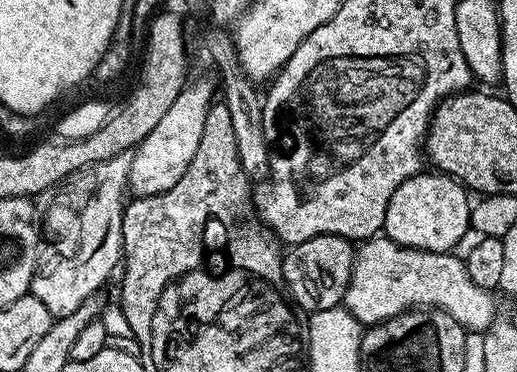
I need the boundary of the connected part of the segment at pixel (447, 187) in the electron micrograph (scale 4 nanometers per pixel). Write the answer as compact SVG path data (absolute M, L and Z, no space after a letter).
M431 172L415 173L410 179L406 179L406 183L402 183L402 187L398 187L398 191L394 191L394 195L390 195L382 233L394 243L411 249L446 253L455 250L455 245L470 233L470 193L447 173Z

